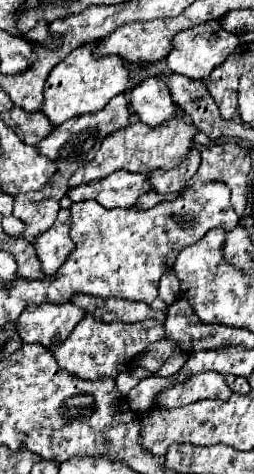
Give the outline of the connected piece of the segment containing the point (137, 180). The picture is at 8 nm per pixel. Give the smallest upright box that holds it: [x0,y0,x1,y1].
[65,171,151,209]

